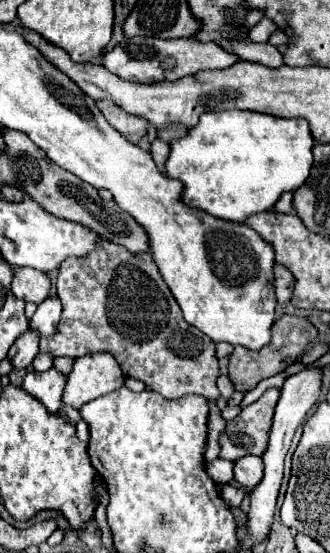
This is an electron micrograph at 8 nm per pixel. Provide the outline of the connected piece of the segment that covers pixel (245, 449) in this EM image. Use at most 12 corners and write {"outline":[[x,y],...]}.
{"outline":[[278,389],[228,421],[218,457],[262,455]]}

